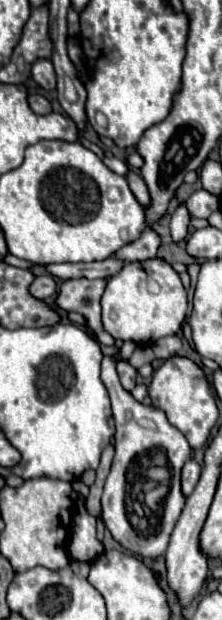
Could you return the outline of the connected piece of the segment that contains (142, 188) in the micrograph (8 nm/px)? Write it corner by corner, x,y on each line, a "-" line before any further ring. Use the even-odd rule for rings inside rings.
131,169
129,170
127,177
126,177
129,187
138,200
138,202
143,206
146,207
146,205
150,204
150,195
148,193
148,189
144,183
144,181
141,179
140,176
138,176
134,171

